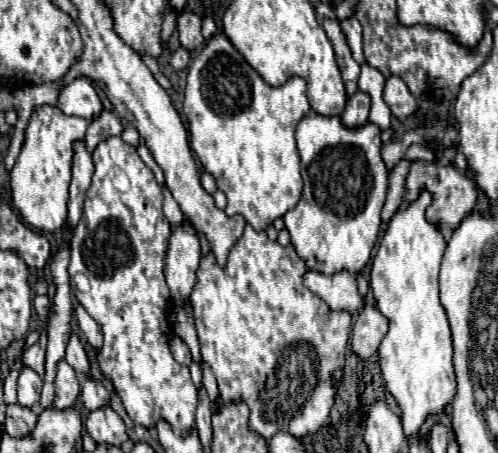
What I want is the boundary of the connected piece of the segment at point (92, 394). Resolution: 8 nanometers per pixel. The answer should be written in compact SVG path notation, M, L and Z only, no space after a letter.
M93 378L83 380L81 398L83 398L83 406L87 410L97 410L101 406L111 404L111 392L107 390L107 386L103 382L99 382L99 380L93 380Z

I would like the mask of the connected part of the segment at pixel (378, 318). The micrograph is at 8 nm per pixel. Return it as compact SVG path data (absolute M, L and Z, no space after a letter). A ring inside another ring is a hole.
M365 306L351 332L351 348L359 358L369 358L377 354L381 340L387 334L387 318L375 308Z

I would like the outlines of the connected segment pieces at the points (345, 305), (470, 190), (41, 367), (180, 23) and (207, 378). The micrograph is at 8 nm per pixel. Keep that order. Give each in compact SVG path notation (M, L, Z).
M310 270L305 274L305 284L309 290L319 294L331 310L347 310L351 314L359 312L363 306L356 279L347 271L327 275Z
M429 138L425 144L427 150L431 150L437 158L431 162L425 160L413 160L407 172L407 180L405 180L405 202L413 202L421 196L421 190L429 190L431 192L431 204L427 208L427 220L439 228L449 226L451 230L455 230L461 220L475 208L477 198L479 198L479 188L475 184L475 180L467 178L465 174L461 174L453 164L439 164L439 158L443 156L443 148L439 138Z
M43 332L41 338L39 338L39 342L35 342L35 344L29 346L29 348L25 348L25 350L23 350L23 356L21 356L23 364L25 364L27 368L35 370L39 376L45 374L45 346L47 346L47 336L45 336L45 332Z
M181 12L177 20L177 32L179 32L179 42L187 52L195 52L195 48L201 48L205 44L201 36L201 16L199 14Z
M201 362L201 372L203 372L203 386L205 386L209 398L213 400L213 410L215 410L215 398L217 398L219 390L217 390L217 382L215 382L213 370L211 370L211 366L207 366L205 362Z

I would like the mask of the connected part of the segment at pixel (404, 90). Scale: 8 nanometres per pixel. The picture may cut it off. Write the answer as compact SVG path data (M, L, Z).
M389 76L383 88L383 100L389 104L395 118L405 120L417 110L417 100L399 76Z

